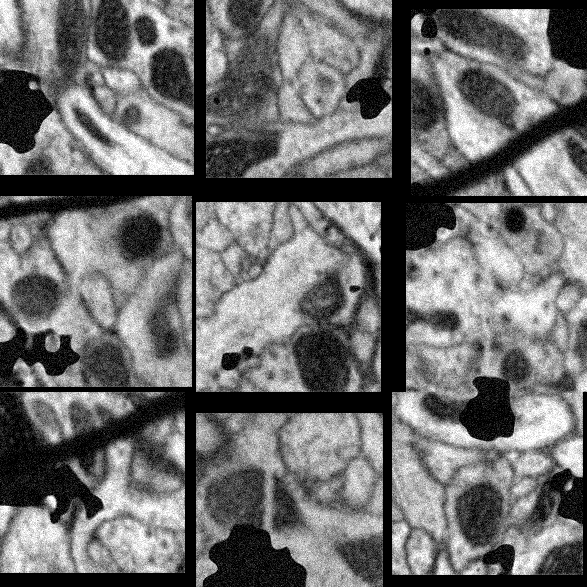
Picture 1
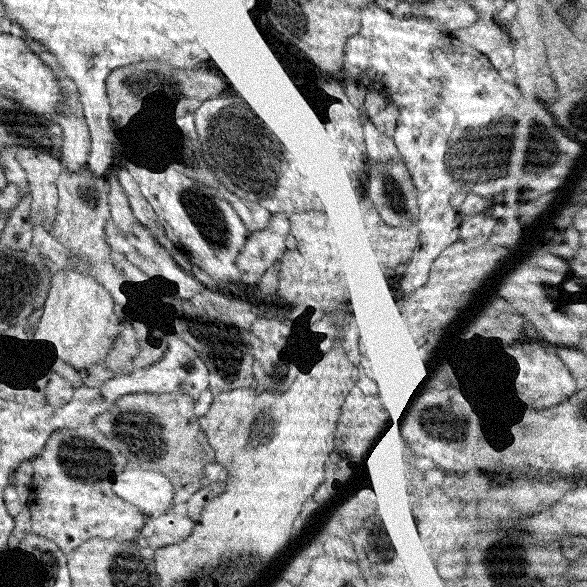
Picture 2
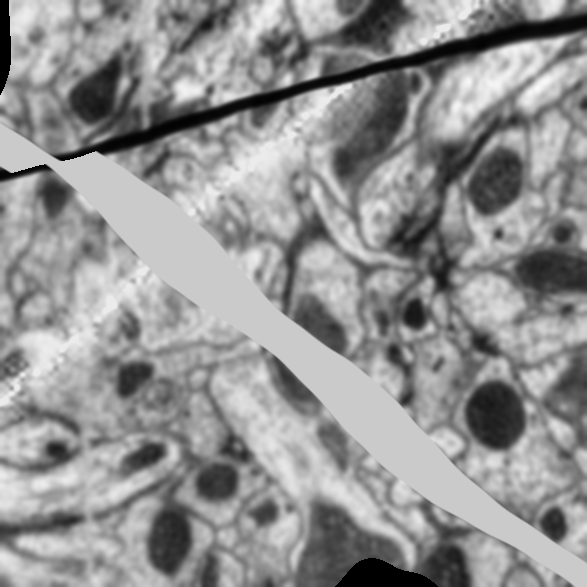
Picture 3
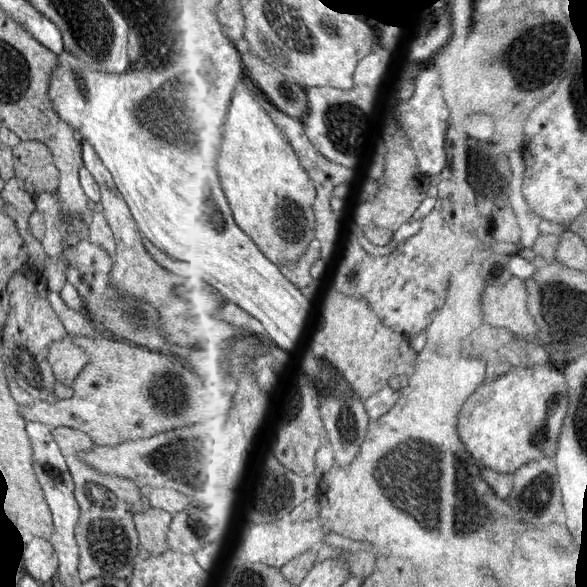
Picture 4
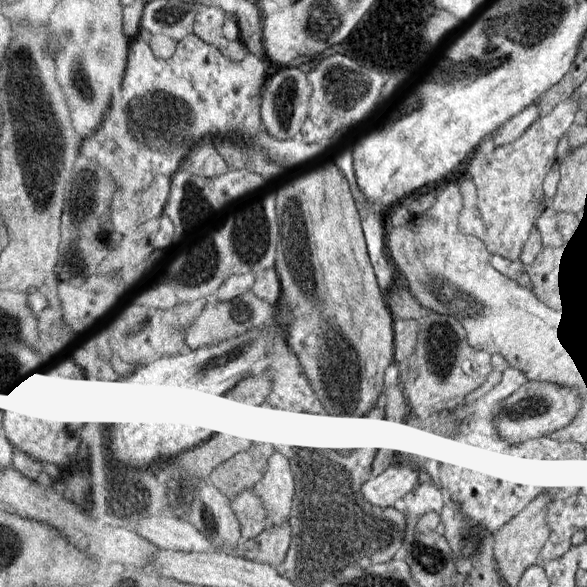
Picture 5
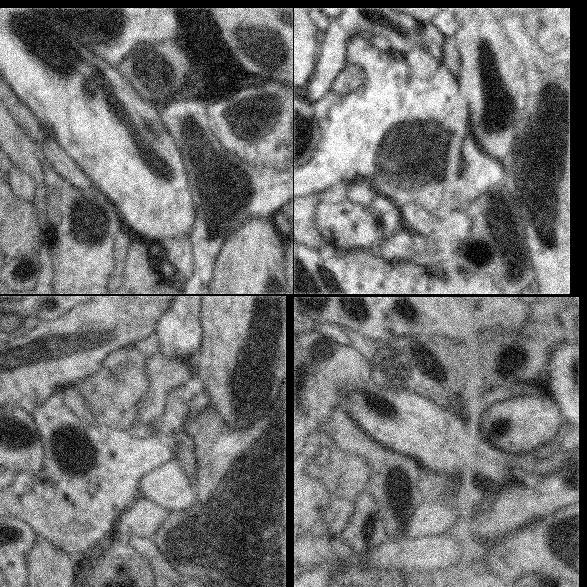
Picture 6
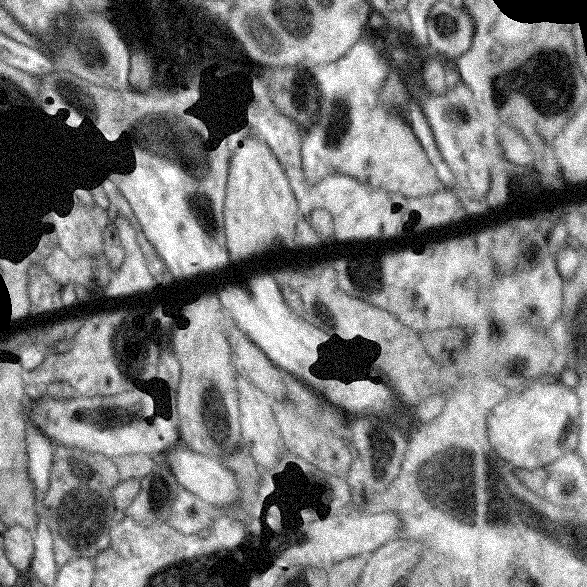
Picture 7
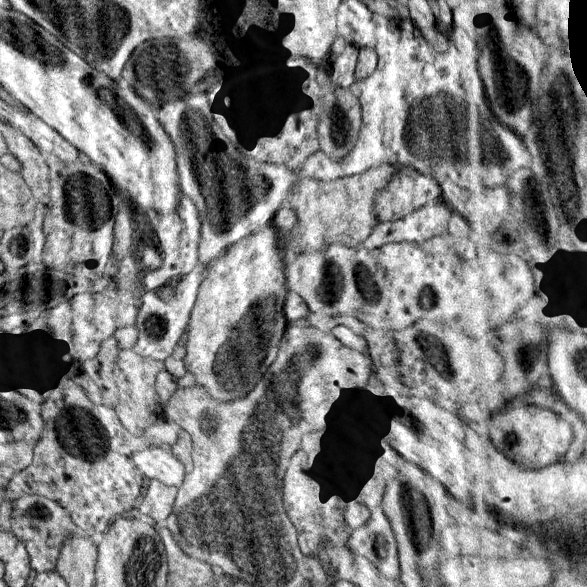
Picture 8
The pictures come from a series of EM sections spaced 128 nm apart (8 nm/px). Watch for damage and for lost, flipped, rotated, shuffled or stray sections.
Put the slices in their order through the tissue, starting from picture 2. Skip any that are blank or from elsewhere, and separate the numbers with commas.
2, 3, 8, 6, 5, 1, 7, 4

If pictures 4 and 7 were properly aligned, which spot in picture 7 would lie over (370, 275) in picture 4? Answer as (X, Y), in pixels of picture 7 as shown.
(382, 265)

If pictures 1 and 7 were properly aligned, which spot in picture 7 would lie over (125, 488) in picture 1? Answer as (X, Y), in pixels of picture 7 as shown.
(354, 144)

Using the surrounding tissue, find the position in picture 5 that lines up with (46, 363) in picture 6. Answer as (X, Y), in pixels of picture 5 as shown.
(511, 337)

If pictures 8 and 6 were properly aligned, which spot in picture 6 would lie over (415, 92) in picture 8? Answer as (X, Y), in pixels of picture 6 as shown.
(397, 119)

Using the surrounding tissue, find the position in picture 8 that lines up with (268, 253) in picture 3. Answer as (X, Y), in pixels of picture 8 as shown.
(306, 281)

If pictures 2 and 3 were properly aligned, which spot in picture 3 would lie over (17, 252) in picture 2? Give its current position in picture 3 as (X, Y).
(560, 251)

